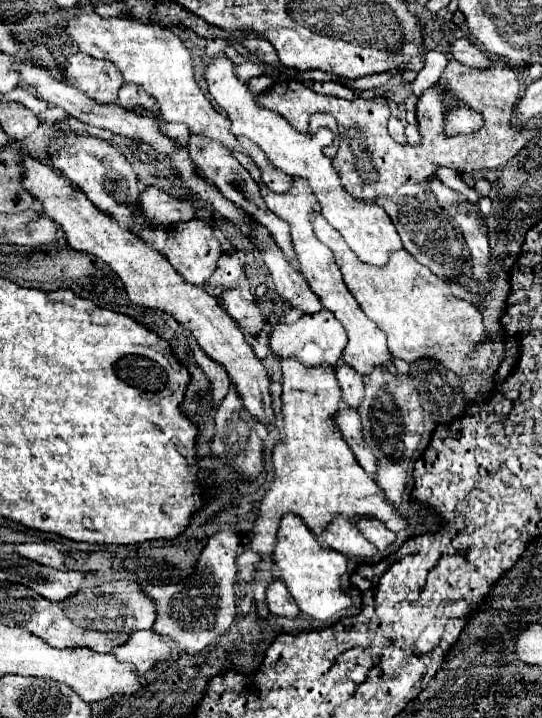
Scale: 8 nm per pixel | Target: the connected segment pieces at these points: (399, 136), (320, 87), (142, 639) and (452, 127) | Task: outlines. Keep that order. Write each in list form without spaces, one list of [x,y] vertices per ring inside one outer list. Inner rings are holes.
[[[390,118],[390,122],[388,122],[388,130],[390,130],[390,136],[396,140],[396,142],[400,142],[400,144],[408,144],[406,142],[406,136],[404,136],[404,124],[398,120],[398,118]]]
[[[305,80],[303,84],[320,94],[332,95],[346,100],[352,100],[352,98],[358,98],[358,96],[360,96],[358,90],[348,88],[332,81],[319,82],[315,80]]]
[[[138,630],[130,634],[128,642],[116,646],[116,650],[110,654],[120,658],[120,662],[132,664],[136,674],[144,674],[156,662],[170,658],[170,652],[172,650],[160,640],[154,630]]]
[[[448,100],[446,124],[444,124],[446,134],[470,134],[480,130],[480,126],[482,126],[482,116],[478,112],[474,112],[462,102]]]

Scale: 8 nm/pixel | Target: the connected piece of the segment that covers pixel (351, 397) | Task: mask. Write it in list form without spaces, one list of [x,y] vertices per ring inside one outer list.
[[[340,360],[340,364],[334,368],[336,370],[336,380],[340,382],[340,394],[342,394],[342,402],[348,406],[358,408],[360,400],[364,398],[364,384],[362,384],[362,376],[356,374],[356,370],[352,370],[352,366],[344,366],[344,362]]]

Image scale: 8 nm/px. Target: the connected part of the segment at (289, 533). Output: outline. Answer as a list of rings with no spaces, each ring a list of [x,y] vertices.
[[[296,514],[282,516],[276,546],[272,552],[272,562],[278,566],[280,576],[288,586],[288,592],[296,600],[298,608],[310,614],[312,618],[324,622],[338,610],[352,606],[352,600],[346,596],[340,584],[340,576],[346,572],[346,556],[336,550],[324,548],[312,534],[312,530],[308,530],[308,526],[302,522],[300,516]]]

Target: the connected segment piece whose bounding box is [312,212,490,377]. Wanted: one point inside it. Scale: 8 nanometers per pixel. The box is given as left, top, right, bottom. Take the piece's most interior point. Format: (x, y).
(421, 318)

